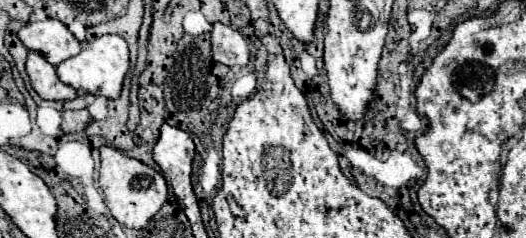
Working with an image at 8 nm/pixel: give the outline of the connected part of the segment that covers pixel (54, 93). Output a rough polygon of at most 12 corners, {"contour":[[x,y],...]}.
{"contour":[[31,51],[27,73],[41,99],[75,99],[77,91],[55,79],[55,67]]}

